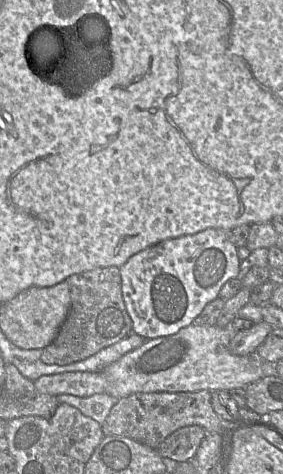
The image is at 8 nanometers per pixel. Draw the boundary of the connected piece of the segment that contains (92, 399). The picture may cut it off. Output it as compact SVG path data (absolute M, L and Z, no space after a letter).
M107 393L94 394L89 397L61 394L56 397L58 405L63 403L71 405L83 415L97 421L100 425L104 423L111 408L118 402L117 398Z

